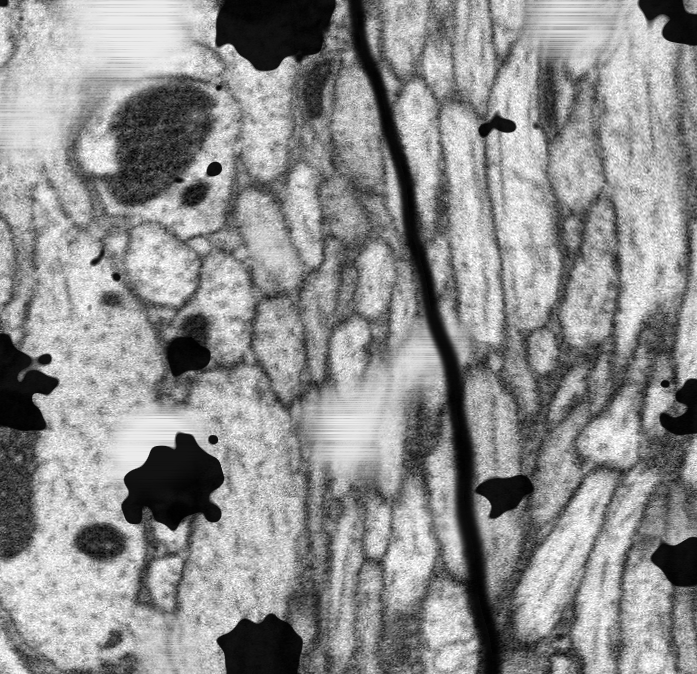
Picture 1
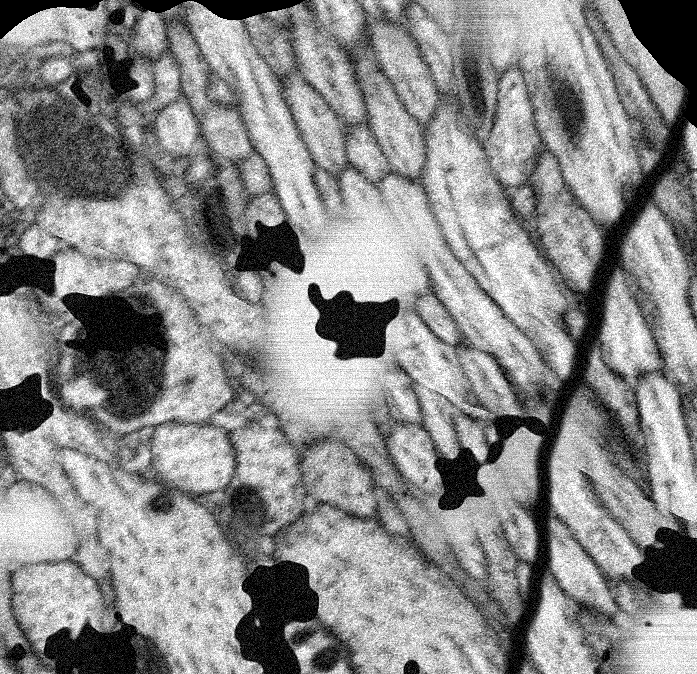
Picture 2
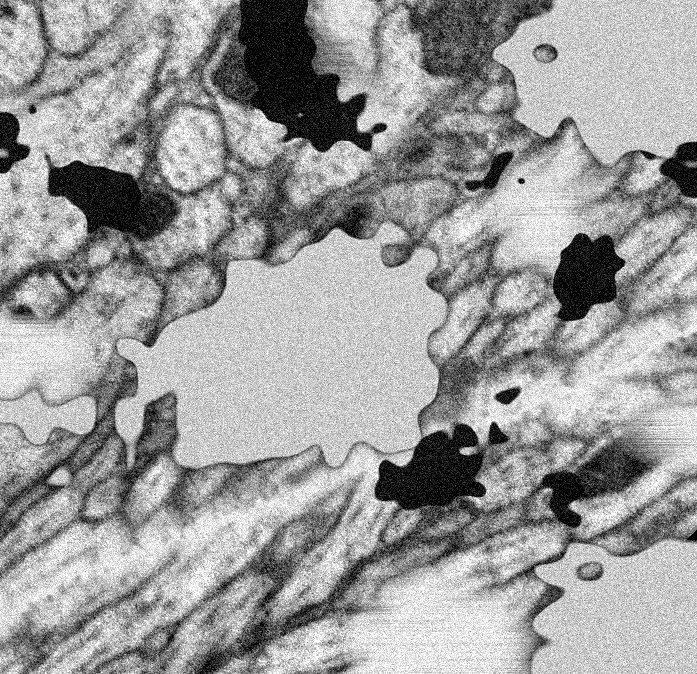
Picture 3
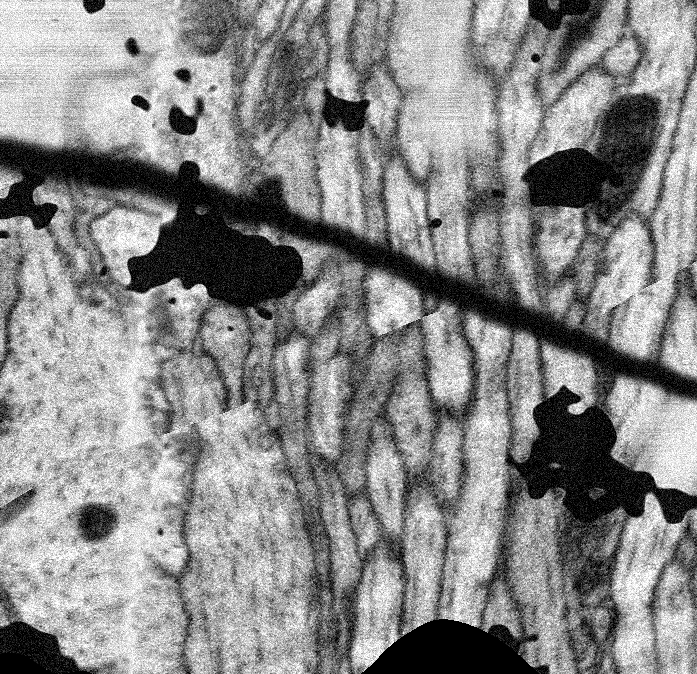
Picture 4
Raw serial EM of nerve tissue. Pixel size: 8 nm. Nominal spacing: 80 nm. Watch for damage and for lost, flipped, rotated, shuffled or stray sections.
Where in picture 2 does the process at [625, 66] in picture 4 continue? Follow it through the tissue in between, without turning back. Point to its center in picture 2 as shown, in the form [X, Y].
[504, 48]

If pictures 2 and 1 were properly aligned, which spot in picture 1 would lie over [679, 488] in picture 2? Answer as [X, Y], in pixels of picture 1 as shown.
[568, 553]

